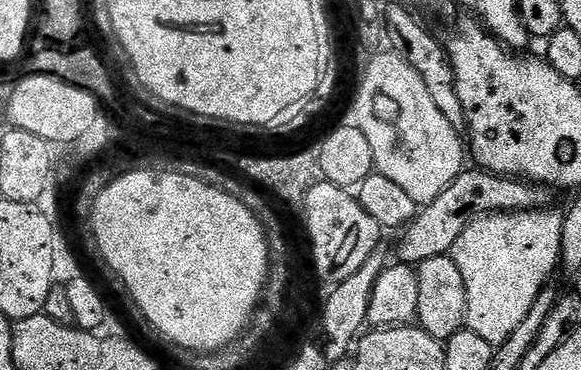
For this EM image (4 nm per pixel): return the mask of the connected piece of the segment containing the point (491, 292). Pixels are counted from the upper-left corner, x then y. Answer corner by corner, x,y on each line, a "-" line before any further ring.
540,209
537,211
499,211
496,215
482,215
475,219
457,237
450,257
461,269
461,277
465,281
467,294
466,330
477,333
477,337
498,345
506,341
529,317
529,309
533,309
533,301
548,286
551,274
561,263
561,233
563,232
563,215
555,209

